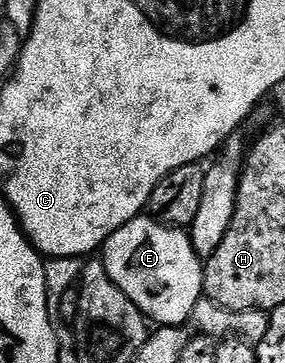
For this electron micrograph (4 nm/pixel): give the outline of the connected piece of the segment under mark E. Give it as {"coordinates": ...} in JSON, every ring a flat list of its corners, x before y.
{"coordinates":[[149,217,128,221,100,251,108,277,135,303,151,324,182,327,191,322,196,305,204,297,202,268,204,261,192,249,189,234,181,227,165,227]]}

